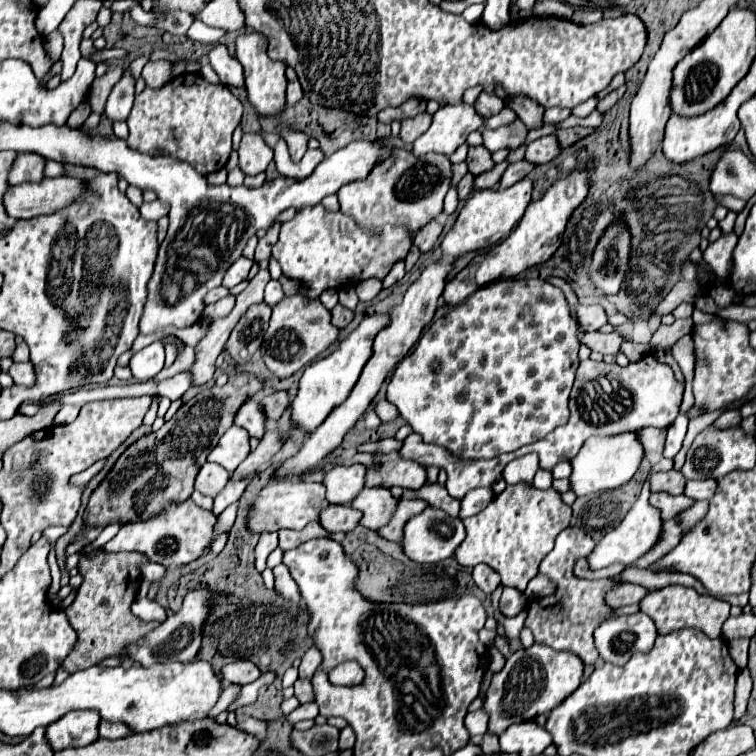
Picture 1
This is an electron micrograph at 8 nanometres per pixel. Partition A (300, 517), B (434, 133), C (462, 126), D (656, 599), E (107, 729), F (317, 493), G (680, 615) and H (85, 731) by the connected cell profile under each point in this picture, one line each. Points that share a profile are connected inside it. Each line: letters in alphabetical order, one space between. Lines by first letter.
A F
B C
D G
E
H

